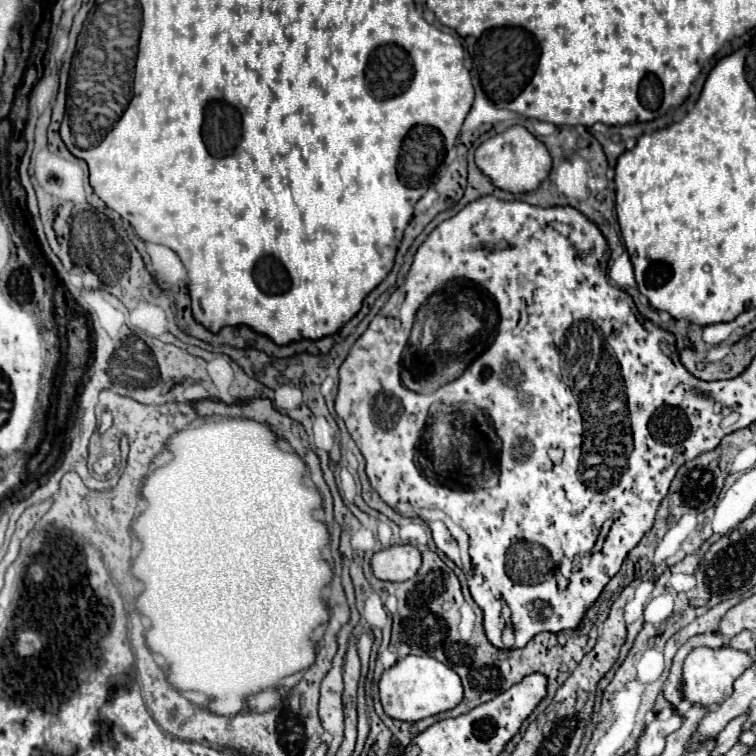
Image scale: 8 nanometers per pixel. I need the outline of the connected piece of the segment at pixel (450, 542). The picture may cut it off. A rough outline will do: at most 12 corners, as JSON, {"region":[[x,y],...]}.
{"region":[[430,520],[436,546],[460,566],[458,544],[442,520]]}

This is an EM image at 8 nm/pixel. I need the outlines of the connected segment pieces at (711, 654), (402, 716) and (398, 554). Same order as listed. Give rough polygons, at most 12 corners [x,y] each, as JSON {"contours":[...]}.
{"contours":[[[732,646],[694,648],[684,698],[716,706],[752,656]],[[406,656],[380,678],[384,712],[418,722],[462,700],[460,676]],[[390,546],[372,556],[374,576],[404,582],[422,556],[414,546]]]}

